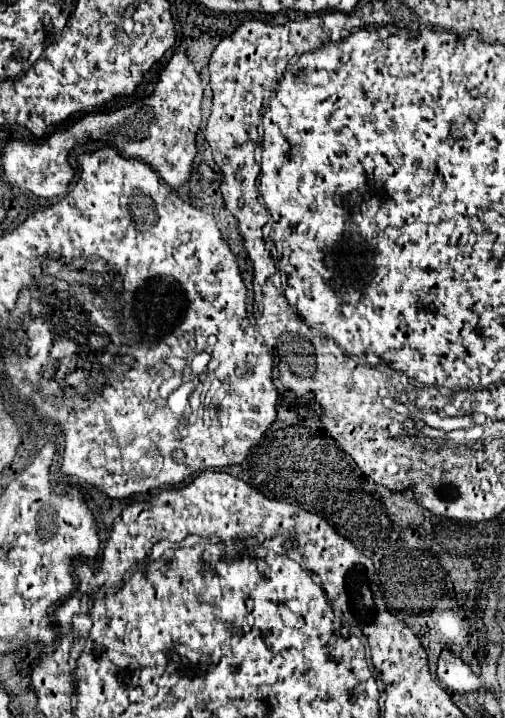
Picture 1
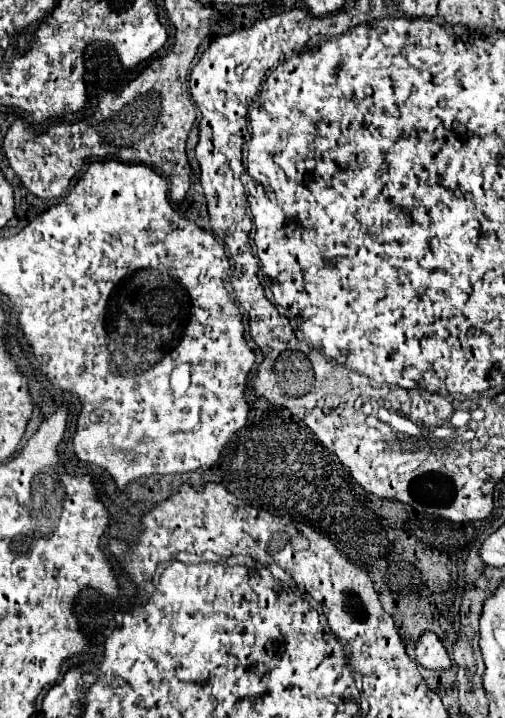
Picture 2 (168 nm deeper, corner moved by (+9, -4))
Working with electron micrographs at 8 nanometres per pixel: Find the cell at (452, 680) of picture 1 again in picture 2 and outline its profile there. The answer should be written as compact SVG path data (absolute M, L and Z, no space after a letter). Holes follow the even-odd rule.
M423 632L415 642L415 660L429 670L447 670L451 666L449 654L435 632Z

